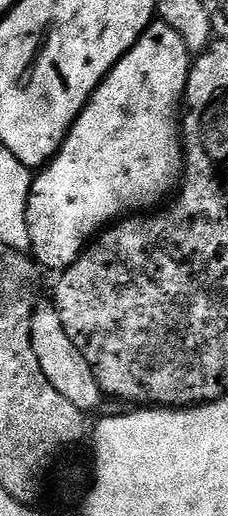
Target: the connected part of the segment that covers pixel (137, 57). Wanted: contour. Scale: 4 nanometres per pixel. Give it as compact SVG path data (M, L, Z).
M152 22L145 34L141 34L138 42L99 83L68 130L59 153L31 182L31 196L27 200L29 252L40 269L68 268L82 254L89 241L112 222L162 205L159 203L163 199L166 201L180 187L185 167L181 109L185 104L192 63L193 54L185 46L181 34L177 34L177 30L168 24Z

